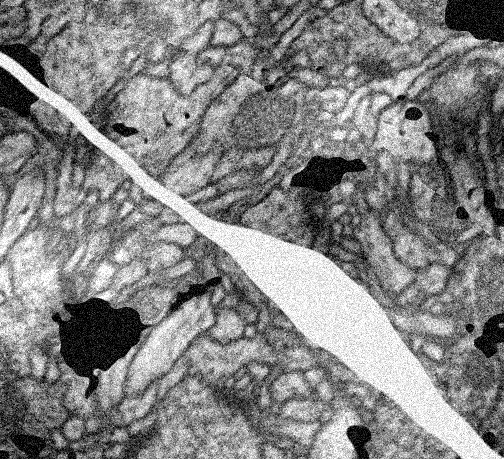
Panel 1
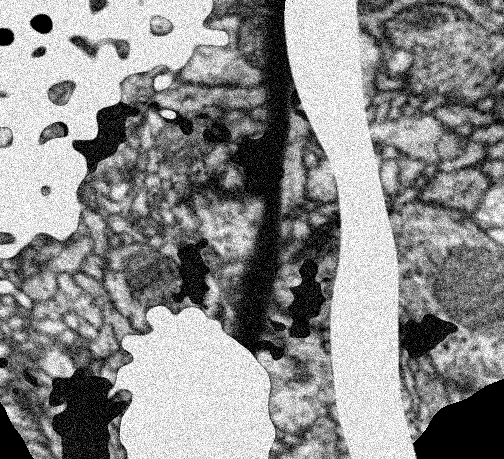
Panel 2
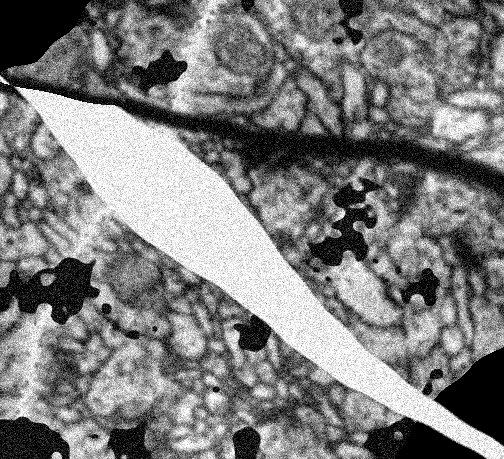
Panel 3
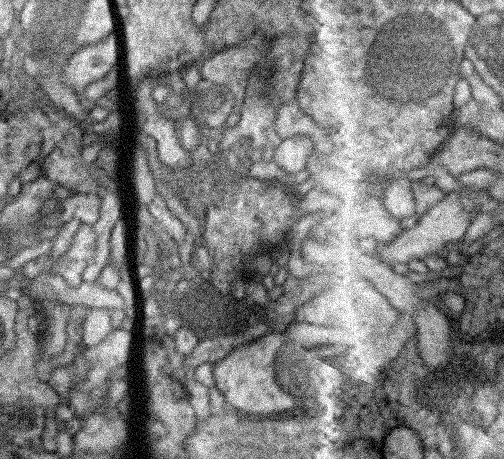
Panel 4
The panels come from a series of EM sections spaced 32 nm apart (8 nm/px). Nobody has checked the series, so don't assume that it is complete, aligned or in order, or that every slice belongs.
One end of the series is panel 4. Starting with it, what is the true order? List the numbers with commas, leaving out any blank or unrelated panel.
4, 2, 3, 1

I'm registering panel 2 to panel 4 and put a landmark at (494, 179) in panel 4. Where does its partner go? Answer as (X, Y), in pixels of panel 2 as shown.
(476, 150)

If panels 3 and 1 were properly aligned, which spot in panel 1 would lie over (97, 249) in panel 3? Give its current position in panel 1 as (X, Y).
(254, 60)

